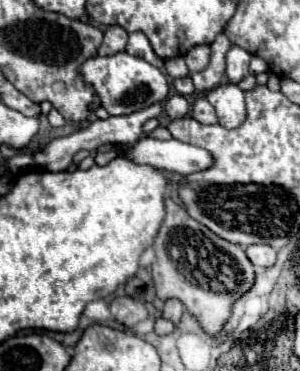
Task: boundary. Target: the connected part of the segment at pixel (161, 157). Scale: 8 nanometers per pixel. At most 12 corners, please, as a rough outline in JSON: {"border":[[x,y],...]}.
{"border":[[141,138],[119,156],[181,176],[213,164],[207,150]]}

